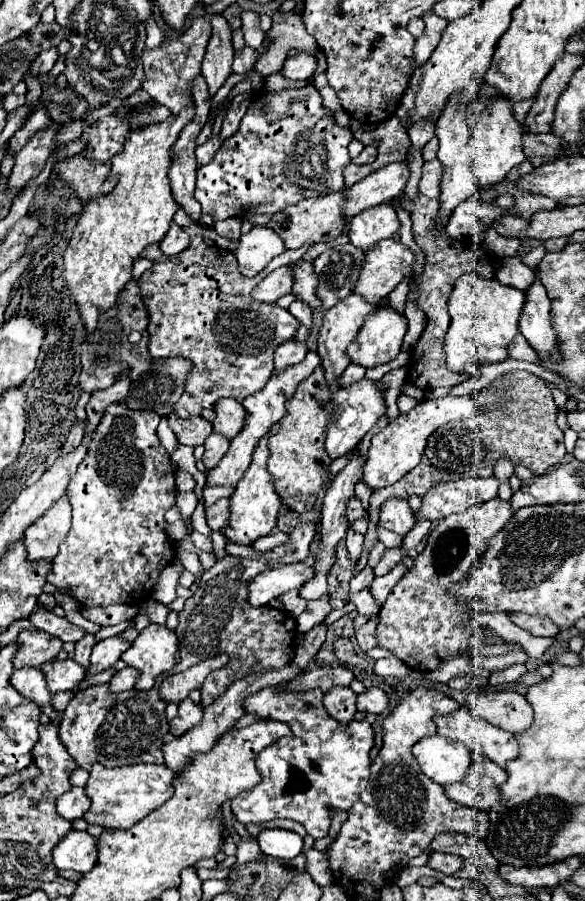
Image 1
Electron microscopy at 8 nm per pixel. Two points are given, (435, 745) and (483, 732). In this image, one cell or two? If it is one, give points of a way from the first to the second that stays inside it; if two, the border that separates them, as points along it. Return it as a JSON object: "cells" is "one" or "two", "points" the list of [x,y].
{"cells":"two","points":[[436,734],[448,737],[449,739],[460,741],[462,744],[465,744],[472,751]]}

